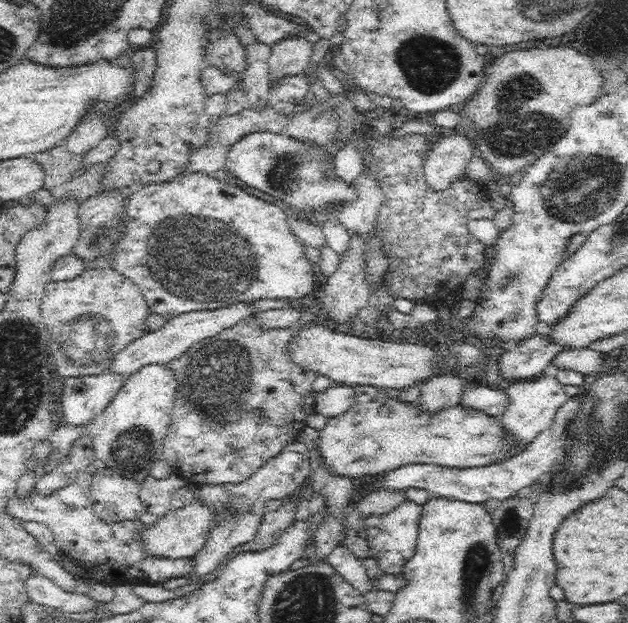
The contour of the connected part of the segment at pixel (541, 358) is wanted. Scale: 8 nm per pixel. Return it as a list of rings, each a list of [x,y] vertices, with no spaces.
[[[536,333],[526,342],[507,348],[500,355],[498,369],[504,380],[530,379],[542,374],[550,359],[567,348],[555,341],[553,334]]]

